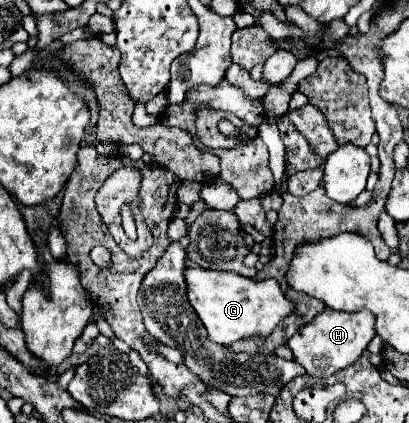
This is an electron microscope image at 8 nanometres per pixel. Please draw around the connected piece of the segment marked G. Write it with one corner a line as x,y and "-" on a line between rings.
202,268
186,270
188,300
200,316
208,338
222,346
232,346
244,338
266,338
276,324
294,312
294,302
280,290
274,278
254,280
234,272
206,272

